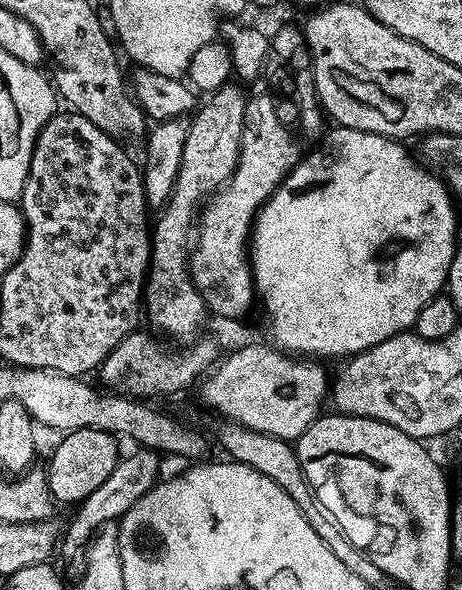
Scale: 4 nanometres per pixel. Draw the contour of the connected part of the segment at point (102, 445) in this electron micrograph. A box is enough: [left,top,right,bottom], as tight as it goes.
[48,427,120,504]

